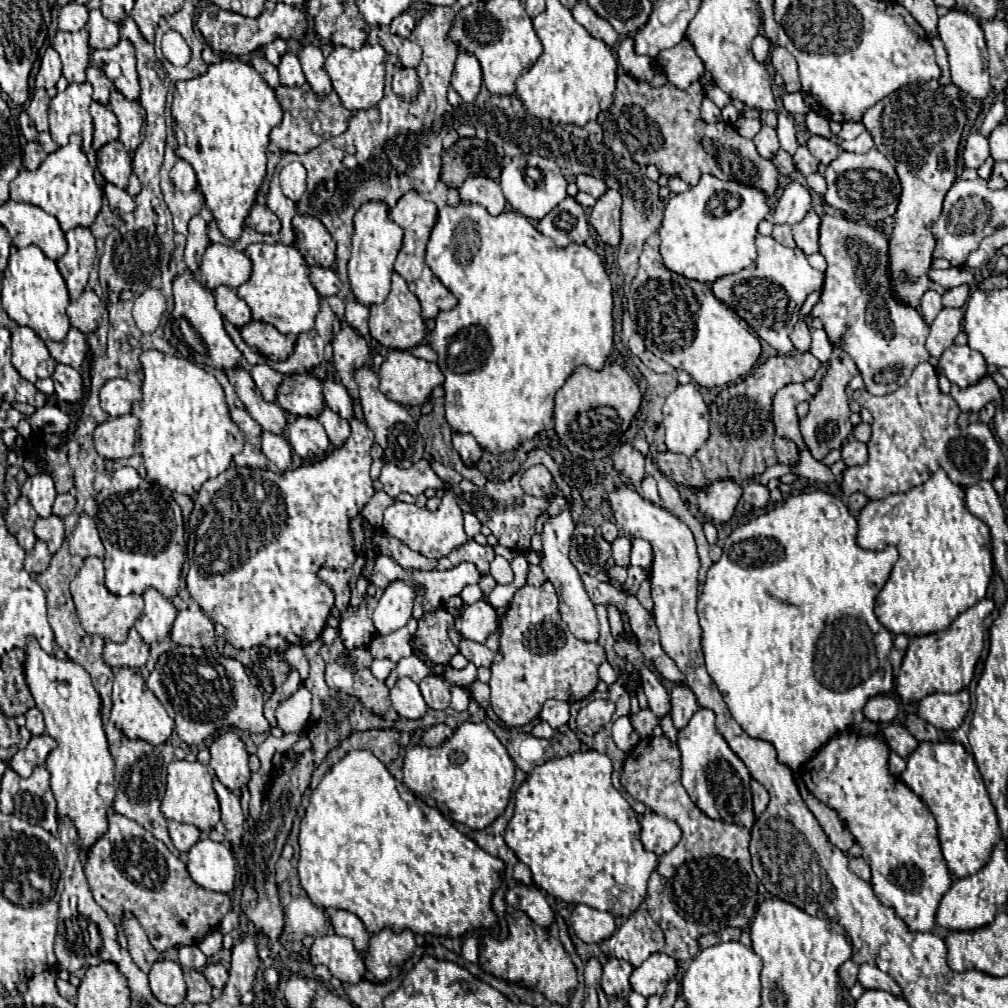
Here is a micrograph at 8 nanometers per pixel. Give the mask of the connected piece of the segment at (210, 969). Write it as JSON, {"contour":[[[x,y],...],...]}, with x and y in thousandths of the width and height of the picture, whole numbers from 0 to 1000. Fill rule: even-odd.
{"contour":[[[207,955],[201,959],[199,963],[203,967],[203,971],[215,979],[215,981],[221,981],[223,979],[223,973],[225,973],[225,961],[219,957],[219,955]]]}

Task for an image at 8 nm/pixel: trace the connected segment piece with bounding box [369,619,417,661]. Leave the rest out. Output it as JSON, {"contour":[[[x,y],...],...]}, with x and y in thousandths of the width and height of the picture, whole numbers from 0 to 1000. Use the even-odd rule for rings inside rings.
{"contour":[[[408,614],[402,622],[398,622],[396,626],[392,626],[384,632],[372,630],[370,636],[366,638],[366,648],[370,650],[370,654],[388,654],[388,656],[406,652],[410,648],[406,636],[412,630],[412,624],[414,624],[414,618],[412,618],[412,614]]]}

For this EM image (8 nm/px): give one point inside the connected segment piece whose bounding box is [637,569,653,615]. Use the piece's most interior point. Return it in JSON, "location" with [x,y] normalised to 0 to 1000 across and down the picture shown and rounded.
{"location":[639,589]}

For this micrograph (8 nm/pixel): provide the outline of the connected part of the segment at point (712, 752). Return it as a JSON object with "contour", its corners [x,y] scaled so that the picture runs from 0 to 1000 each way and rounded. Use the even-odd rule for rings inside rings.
{"contour":[[[693,703],[686,711],[684,719],[674,725],[674,745],[678,753],[676,775],[688,797],[705,813],[745,822],[745,818],[749,816],[745,781],[743,781],[745,769],[739,757],[723,743],[721,735],[711,725],[707,705]]]}

